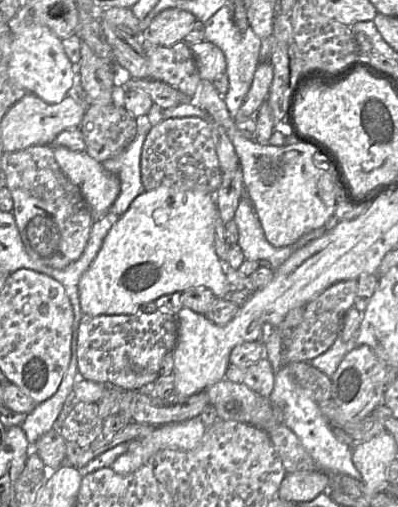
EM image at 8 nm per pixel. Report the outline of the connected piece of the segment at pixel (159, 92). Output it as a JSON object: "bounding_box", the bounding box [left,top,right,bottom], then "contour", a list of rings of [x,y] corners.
{"bounding_box":[122,78,189,110],"contour":[[[151,78],[129,80],[122,88],[128,92],[132,90],[142,90],[150,96],[153,103],[163,110],[175,107],[184,101],[189,100],[189,96],[180,90],[159,80]]]}

